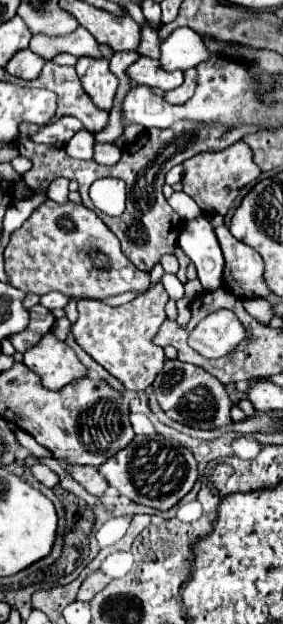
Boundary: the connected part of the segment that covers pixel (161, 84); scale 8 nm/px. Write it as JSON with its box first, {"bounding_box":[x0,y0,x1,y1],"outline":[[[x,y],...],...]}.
{"bounding_box":[127,56,183,90],"outline":[[[139,56],[139,60],[127,68],[127,76],[137,84],[153,86],[159,90],[171,90],[183,82],[183,72],[169,72],[167,74],[161,70],[157,60],[147,58],[147,56]]]}

